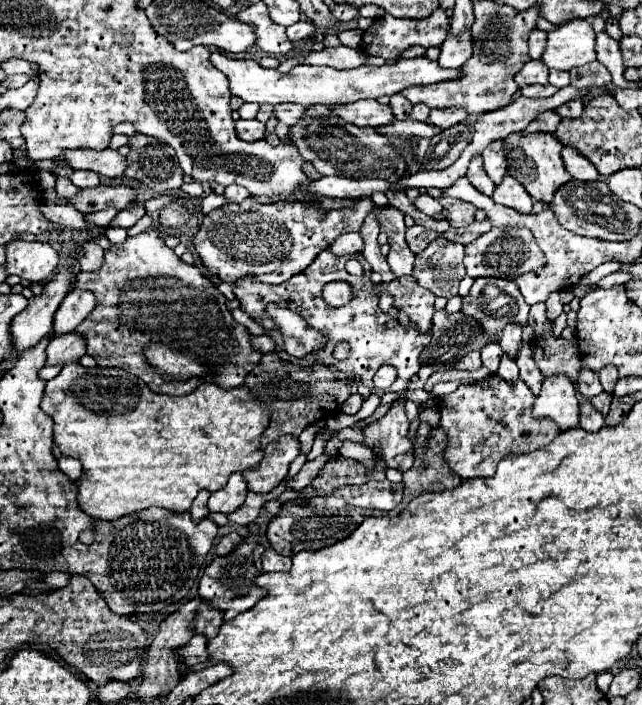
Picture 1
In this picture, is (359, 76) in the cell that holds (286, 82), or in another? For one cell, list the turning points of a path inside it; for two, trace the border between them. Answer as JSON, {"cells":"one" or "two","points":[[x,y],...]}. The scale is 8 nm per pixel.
{"cells":"one","points":[[322,84]]}

